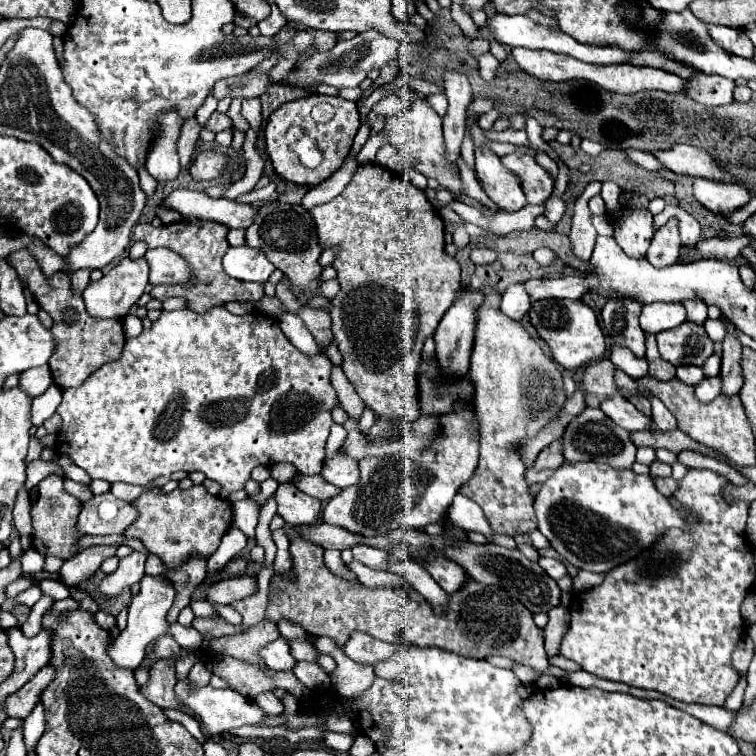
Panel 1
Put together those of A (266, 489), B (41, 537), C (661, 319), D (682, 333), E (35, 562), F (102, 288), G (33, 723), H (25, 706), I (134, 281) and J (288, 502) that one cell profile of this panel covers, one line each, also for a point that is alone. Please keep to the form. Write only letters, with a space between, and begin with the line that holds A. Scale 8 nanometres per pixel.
A
B
C
D
E
F I
G
H
J

